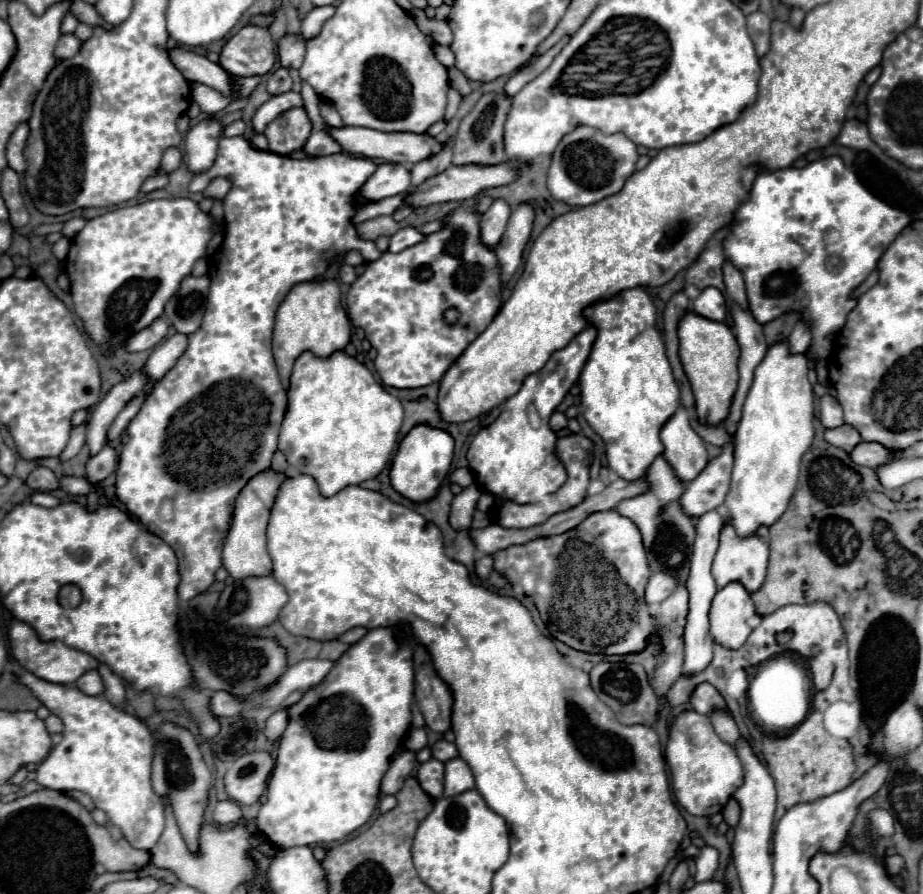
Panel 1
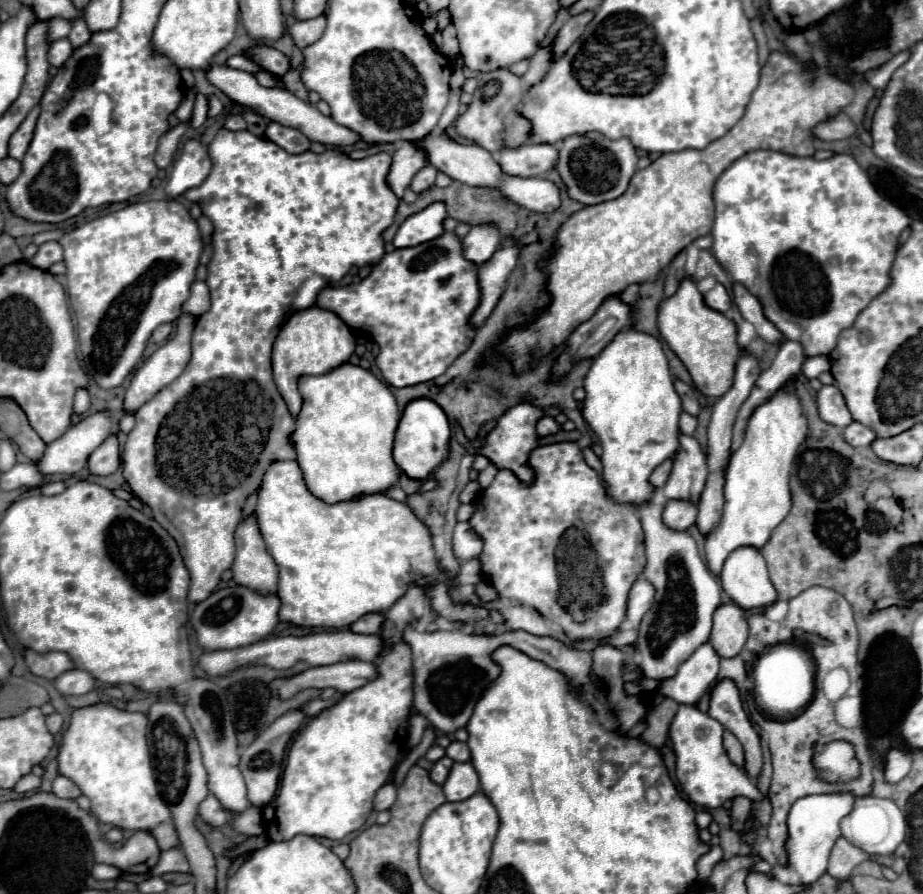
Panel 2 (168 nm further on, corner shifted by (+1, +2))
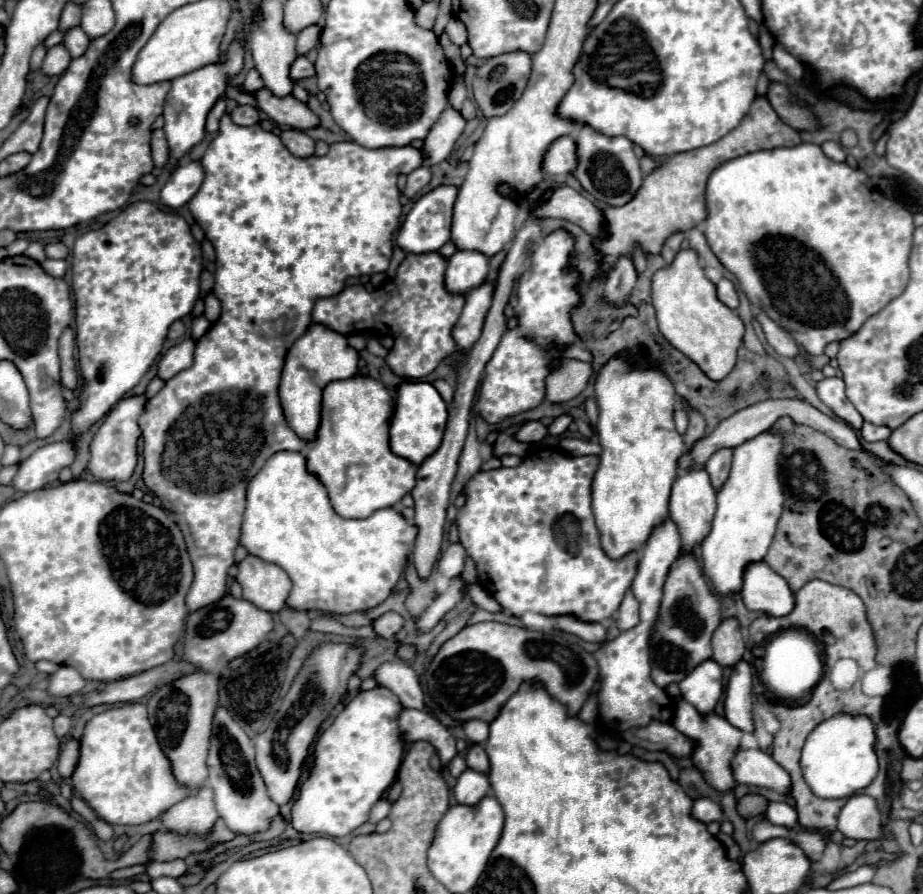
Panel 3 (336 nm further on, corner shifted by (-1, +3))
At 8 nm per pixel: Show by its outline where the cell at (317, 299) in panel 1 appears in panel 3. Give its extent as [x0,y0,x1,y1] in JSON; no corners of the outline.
[280,325,358,443]

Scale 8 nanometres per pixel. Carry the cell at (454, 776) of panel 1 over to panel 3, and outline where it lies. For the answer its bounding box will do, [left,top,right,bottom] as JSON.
[454,769,490,805]

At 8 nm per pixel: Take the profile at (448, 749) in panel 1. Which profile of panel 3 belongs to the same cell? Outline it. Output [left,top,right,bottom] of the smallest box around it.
[466,745,490,775]

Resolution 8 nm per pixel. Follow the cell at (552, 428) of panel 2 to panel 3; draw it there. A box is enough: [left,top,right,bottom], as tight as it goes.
[514,421,548,443]

